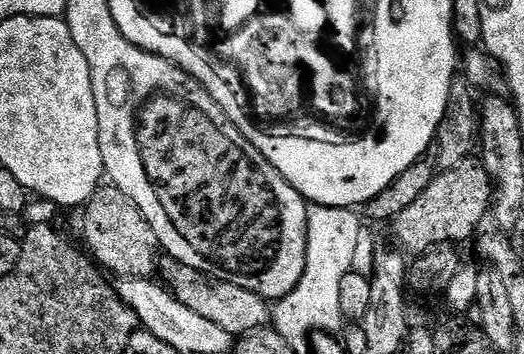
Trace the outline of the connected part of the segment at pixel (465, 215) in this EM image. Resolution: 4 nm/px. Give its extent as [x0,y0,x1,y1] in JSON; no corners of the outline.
[398,160,496,244]

